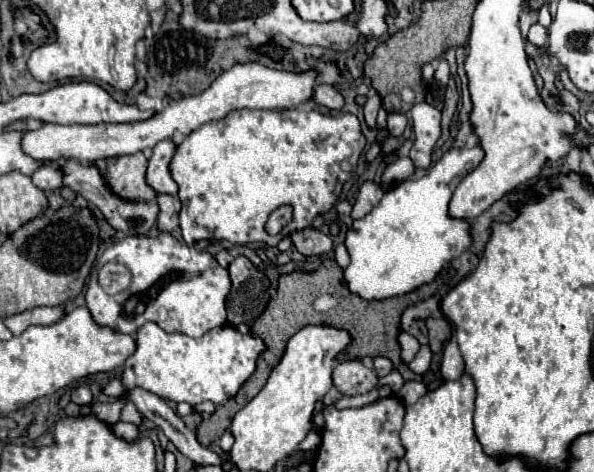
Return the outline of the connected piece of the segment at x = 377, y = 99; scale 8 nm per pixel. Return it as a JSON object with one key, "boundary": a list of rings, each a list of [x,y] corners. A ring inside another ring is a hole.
{"boundary":[[[369,90],[369,100],[367,100],[367,104],[363,106],[363,110],[365,110],[365,120],[367,120],[367,126],[369,126],[369,128],[375,128],[375,118],[377,118],[379,106],[381,106],[381,96],[379,96],[375,90]]]}

